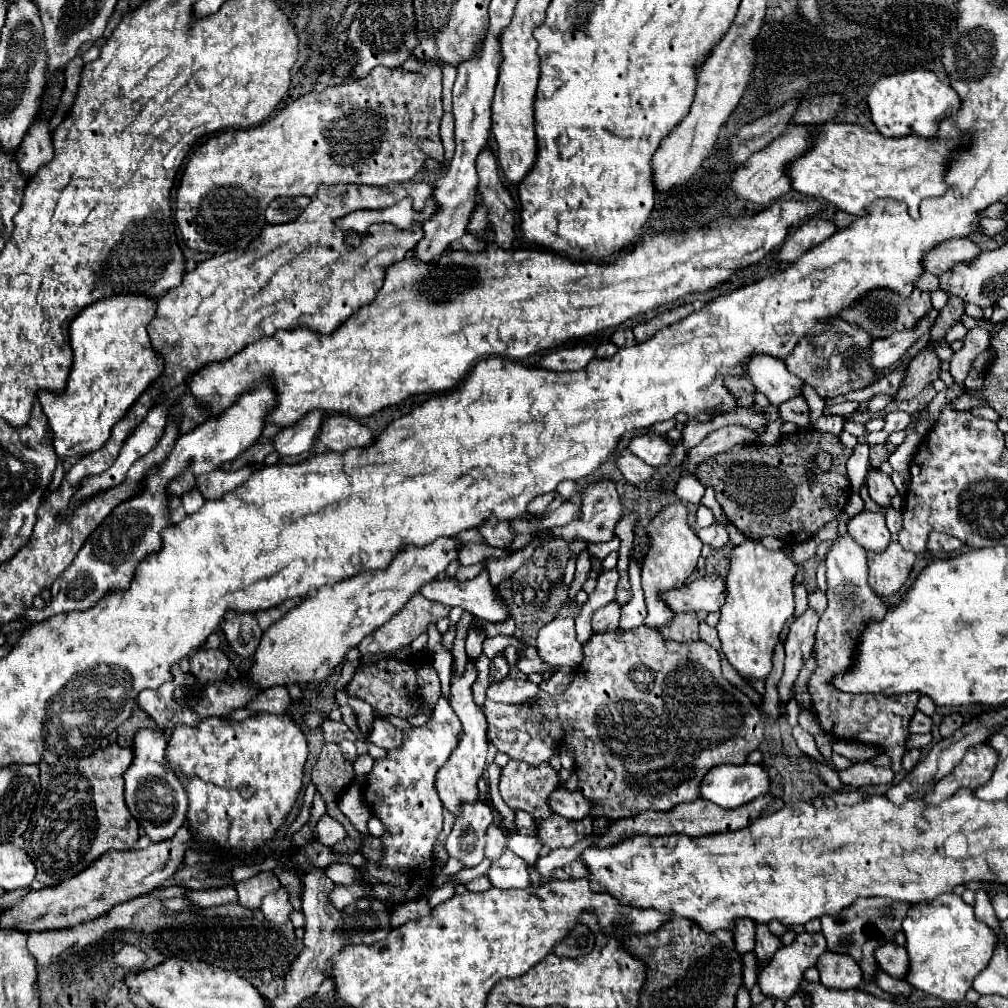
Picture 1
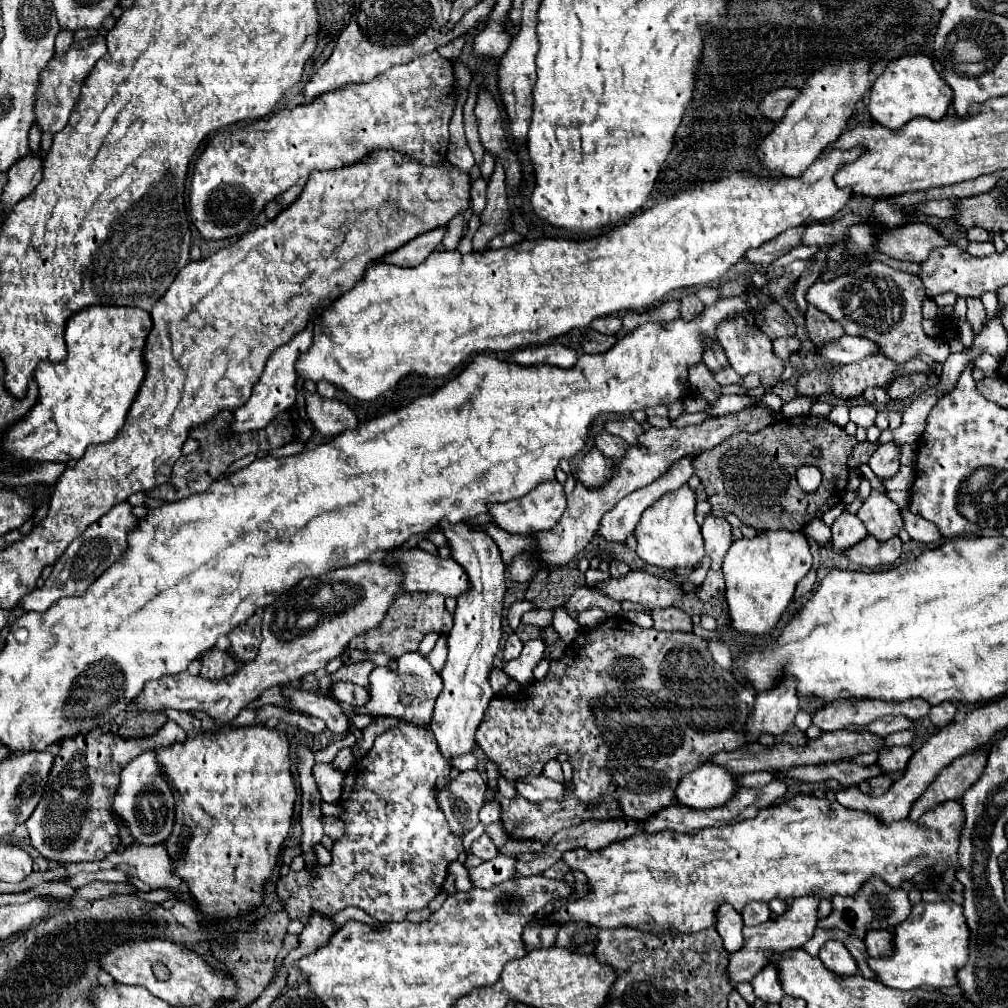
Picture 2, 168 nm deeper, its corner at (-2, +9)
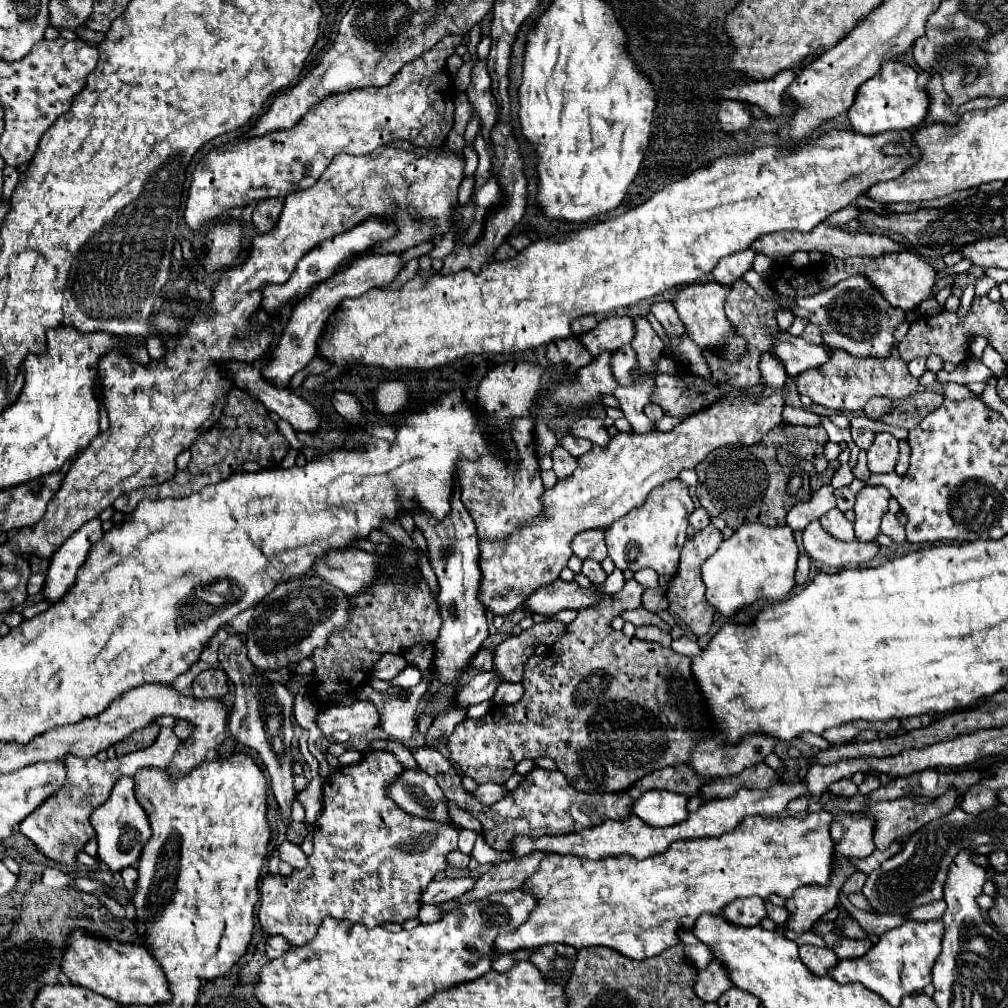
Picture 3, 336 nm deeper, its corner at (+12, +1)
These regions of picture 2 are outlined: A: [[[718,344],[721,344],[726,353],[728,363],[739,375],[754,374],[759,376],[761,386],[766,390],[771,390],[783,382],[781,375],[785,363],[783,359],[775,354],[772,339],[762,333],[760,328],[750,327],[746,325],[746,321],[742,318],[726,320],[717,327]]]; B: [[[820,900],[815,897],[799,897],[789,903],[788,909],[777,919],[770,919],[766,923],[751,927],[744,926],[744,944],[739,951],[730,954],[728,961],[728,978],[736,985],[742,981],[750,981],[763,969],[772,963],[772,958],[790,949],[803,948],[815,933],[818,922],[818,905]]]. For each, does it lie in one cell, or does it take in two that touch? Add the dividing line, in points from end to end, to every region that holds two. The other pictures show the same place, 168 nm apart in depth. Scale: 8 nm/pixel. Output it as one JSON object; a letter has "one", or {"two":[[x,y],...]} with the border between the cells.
{"A":"one","B":"one"}

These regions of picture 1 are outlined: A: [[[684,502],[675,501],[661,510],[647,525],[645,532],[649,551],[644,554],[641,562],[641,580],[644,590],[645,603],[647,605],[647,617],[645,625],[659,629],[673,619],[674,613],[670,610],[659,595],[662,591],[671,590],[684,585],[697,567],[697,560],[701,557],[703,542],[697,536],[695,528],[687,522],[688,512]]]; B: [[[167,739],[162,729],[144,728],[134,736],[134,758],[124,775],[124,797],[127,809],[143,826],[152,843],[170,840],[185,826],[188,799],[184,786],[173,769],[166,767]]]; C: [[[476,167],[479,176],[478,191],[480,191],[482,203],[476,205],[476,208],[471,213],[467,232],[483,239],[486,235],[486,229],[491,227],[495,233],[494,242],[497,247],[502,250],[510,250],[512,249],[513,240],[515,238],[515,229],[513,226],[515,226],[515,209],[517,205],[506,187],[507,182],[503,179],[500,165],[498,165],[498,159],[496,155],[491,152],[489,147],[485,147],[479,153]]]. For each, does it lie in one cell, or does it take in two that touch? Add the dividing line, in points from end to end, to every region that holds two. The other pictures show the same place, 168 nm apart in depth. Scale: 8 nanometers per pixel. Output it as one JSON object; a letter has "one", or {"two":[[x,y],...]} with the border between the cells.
{"A":"one","B":"one","C":"one"}

